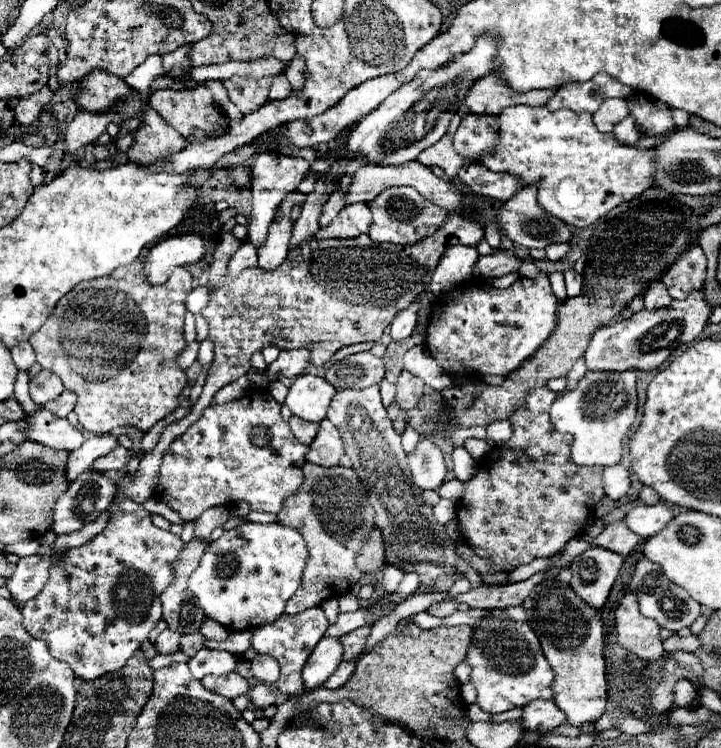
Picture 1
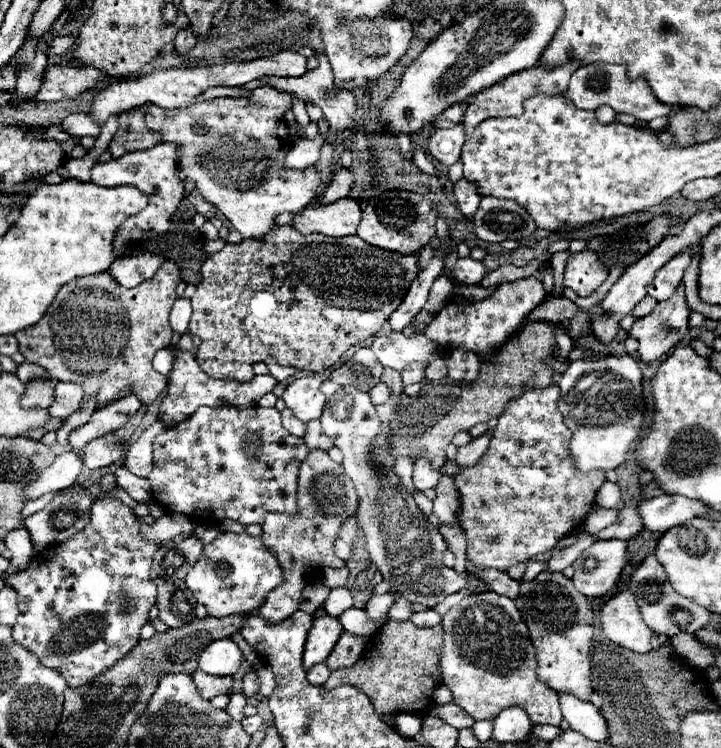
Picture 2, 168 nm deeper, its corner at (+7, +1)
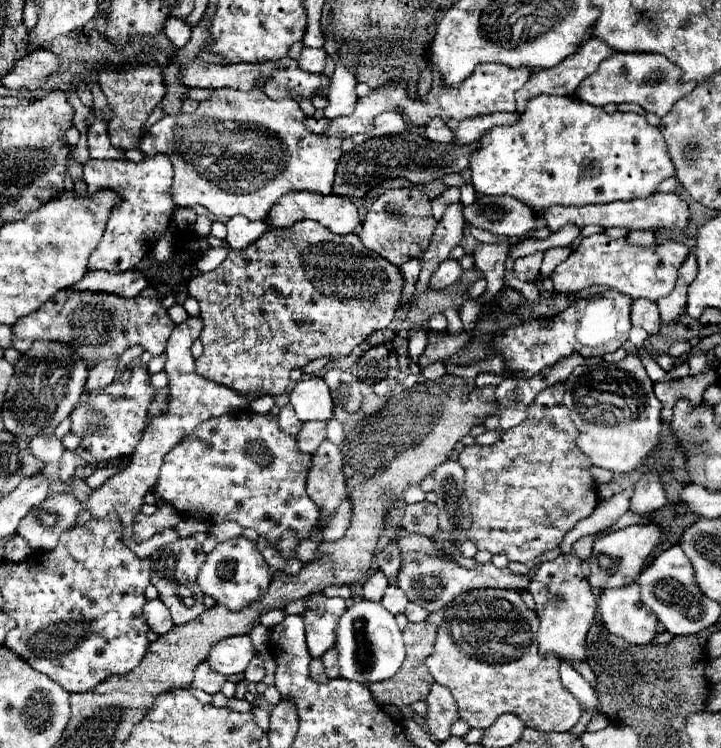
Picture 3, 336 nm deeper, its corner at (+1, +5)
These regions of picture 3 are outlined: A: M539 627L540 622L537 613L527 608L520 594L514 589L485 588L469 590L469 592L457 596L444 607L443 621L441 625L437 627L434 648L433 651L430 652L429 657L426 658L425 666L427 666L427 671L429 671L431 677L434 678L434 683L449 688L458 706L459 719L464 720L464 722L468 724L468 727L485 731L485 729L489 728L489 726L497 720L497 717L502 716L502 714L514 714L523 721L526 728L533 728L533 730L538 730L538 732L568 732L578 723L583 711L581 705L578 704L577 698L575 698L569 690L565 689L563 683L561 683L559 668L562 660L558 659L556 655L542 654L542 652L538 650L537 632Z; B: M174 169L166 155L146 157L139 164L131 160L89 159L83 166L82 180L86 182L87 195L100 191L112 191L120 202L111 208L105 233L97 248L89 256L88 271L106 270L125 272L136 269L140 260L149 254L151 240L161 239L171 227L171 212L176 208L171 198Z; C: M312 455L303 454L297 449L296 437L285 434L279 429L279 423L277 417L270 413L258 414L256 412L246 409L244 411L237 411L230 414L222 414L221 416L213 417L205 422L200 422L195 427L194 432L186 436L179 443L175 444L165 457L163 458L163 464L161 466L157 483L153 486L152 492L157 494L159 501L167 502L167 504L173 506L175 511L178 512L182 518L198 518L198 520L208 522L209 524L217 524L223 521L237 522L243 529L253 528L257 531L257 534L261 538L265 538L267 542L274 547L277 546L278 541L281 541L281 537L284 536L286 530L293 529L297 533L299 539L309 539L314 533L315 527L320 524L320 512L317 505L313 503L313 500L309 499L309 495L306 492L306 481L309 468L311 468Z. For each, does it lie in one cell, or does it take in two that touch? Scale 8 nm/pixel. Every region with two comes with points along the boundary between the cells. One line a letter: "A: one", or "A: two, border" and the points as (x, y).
A: one
B: one
C: one

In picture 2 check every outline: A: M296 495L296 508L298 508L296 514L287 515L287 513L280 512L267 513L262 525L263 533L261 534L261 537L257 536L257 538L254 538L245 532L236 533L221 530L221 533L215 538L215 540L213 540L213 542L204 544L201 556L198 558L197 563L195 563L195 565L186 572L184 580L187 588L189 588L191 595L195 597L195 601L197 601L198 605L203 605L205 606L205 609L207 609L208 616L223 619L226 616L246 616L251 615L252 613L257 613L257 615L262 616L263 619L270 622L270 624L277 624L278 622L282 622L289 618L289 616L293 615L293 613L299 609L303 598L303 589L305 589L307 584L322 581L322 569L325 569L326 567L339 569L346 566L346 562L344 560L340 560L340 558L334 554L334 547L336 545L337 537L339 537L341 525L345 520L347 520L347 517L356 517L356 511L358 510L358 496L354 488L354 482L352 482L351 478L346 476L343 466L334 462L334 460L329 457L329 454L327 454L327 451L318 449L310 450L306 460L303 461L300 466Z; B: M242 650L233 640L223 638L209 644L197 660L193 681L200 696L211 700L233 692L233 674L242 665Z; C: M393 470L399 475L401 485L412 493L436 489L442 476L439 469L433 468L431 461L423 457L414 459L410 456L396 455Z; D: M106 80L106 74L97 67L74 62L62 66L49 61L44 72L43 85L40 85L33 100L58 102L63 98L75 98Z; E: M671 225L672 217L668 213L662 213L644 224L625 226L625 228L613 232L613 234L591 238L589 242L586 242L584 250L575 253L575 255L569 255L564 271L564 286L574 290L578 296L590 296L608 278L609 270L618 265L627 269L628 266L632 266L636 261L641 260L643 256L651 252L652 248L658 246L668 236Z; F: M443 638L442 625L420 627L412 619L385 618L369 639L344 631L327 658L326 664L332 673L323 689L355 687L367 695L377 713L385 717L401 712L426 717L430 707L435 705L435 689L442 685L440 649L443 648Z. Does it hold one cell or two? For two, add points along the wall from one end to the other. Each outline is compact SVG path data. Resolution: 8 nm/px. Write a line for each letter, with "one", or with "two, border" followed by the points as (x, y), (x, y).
A: two, border (261, 536), (262, 540), (275, 554), (283, 575), (282, 580), (266, 596), (256, 612)
B: two, border (196, 671), (204, 671), (211, 675), (230, 676)
C: two, border (414, 459), (411, 483), (416, 490)
D: one
E: two, border (584, 248), (592, 251), (608, 270)
F: two, border (367, 639), (360, 656), (350, 666), (340, 667), (332, 671)

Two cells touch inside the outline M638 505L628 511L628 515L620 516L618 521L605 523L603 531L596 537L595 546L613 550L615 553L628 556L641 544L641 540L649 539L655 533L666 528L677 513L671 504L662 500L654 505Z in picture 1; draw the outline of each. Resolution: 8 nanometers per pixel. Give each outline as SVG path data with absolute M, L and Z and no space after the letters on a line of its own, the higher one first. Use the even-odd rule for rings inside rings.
M662 500L654 505L645 505L636 502L638 505L628 511L628 515L623 517L629 525L629 529L634 531L641 539L646 540L666 528L677 513L671 504Z
M623 516L618 521L605 523L603 531L596 537L595 546L613 550L615 553L628 556L633 549L641 544L641 537L629 529Z

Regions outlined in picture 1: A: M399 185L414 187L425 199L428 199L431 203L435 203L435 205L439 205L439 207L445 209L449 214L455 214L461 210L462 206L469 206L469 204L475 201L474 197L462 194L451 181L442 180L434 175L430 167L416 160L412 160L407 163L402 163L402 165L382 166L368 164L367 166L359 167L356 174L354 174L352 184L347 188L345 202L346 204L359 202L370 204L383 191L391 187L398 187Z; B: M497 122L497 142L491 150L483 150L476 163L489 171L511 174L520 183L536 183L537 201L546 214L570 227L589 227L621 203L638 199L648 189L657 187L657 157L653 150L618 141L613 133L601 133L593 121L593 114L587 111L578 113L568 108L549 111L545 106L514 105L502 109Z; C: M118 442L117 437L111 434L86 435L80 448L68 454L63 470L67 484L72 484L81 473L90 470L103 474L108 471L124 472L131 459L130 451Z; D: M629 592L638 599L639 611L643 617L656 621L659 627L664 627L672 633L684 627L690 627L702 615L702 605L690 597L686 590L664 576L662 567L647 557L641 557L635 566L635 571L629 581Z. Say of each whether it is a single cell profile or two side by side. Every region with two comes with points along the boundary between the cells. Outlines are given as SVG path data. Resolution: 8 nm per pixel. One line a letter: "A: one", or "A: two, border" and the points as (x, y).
A: one
B: one
C: two, border (118, 443), (116, 447), (100, 456), (91, 465), (93, 469)
D: one

